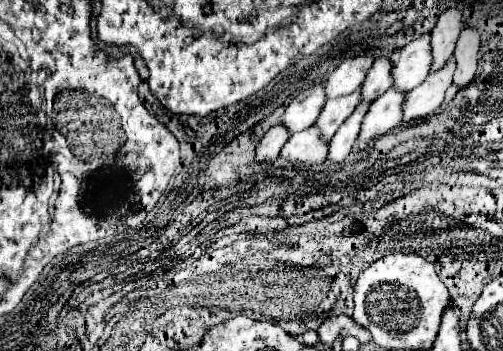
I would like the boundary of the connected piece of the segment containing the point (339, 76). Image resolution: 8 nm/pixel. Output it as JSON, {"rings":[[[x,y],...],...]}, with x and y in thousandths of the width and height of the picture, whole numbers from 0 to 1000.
{"rings":[[[734,157],[686,168],[646,231],[646,276],[666,282],[666,276],[686,276],[710,259],[738,185],[742,185],[742,162]]]}

